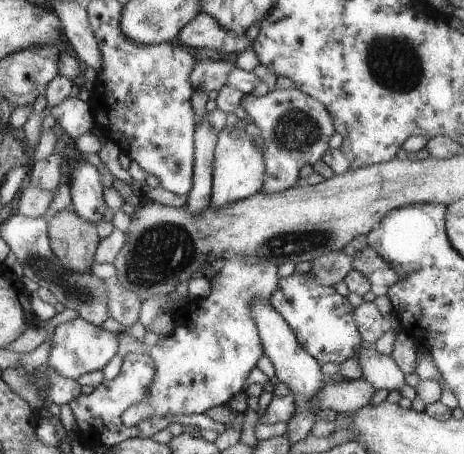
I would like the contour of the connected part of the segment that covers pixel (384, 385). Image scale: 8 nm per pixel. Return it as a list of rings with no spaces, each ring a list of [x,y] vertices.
[[[363,341],[358,357],[363,374],[362,379],[368,381],[376,390],[386,389],[391,392],[405,385],[405,374],[390,356],[378,353],[374,345]]]

